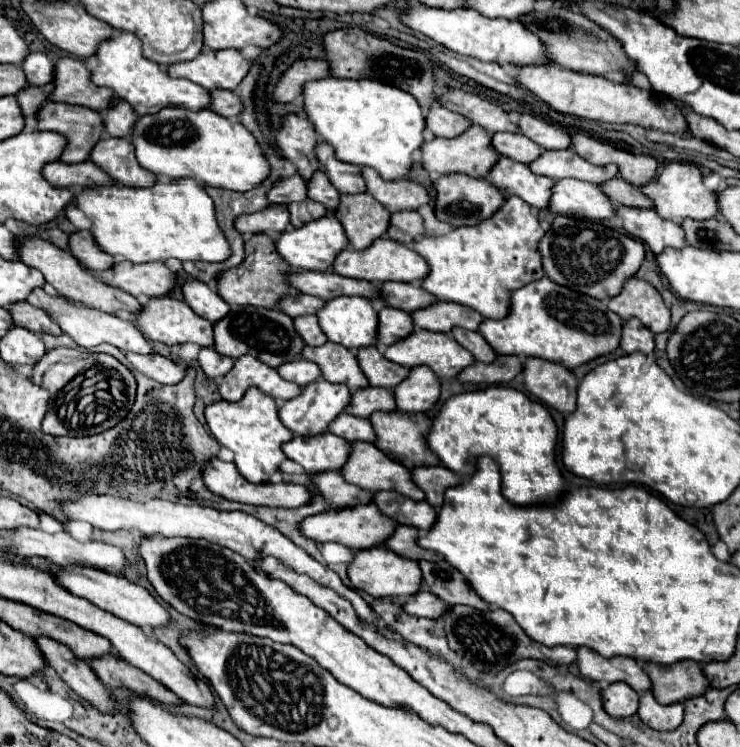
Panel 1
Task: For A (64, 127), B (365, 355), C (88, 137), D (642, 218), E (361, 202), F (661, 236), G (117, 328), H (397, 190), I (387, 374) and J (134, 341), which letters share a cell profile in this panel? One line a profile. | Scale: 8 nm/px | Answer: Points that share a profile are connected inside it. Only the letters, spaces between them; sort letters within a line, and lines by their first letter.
A C
B I
D F
E
G J
H

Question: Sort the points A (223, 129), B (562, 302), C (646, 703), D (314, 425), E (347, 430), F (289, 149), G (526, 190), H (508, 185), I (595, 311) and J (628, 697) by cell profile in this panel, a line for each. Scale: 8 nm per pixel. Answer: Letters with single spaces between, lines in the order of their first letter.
A
B I
C
D
E
F
G H
J

